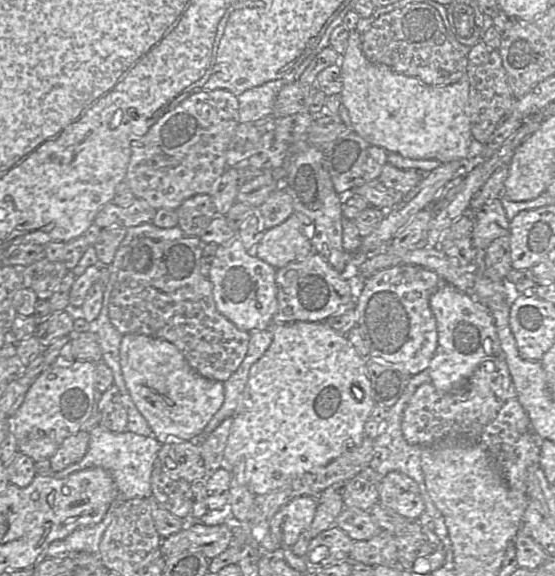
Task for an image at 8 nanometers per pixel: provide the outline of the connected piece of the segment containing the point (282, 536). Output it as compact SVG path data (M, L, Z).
M300 496L281 507L269 523L281 548L291 548L299 535L309 530L317 507L317 498Z

